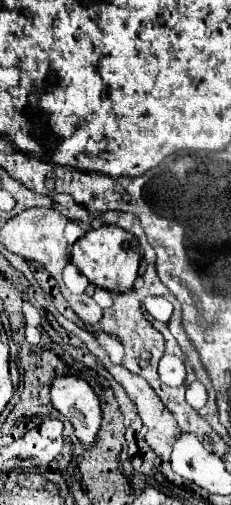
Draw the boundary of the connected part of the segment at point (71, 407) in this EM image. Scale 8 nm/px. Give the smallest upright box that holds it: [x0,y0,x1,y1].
[50,376,102,448]

